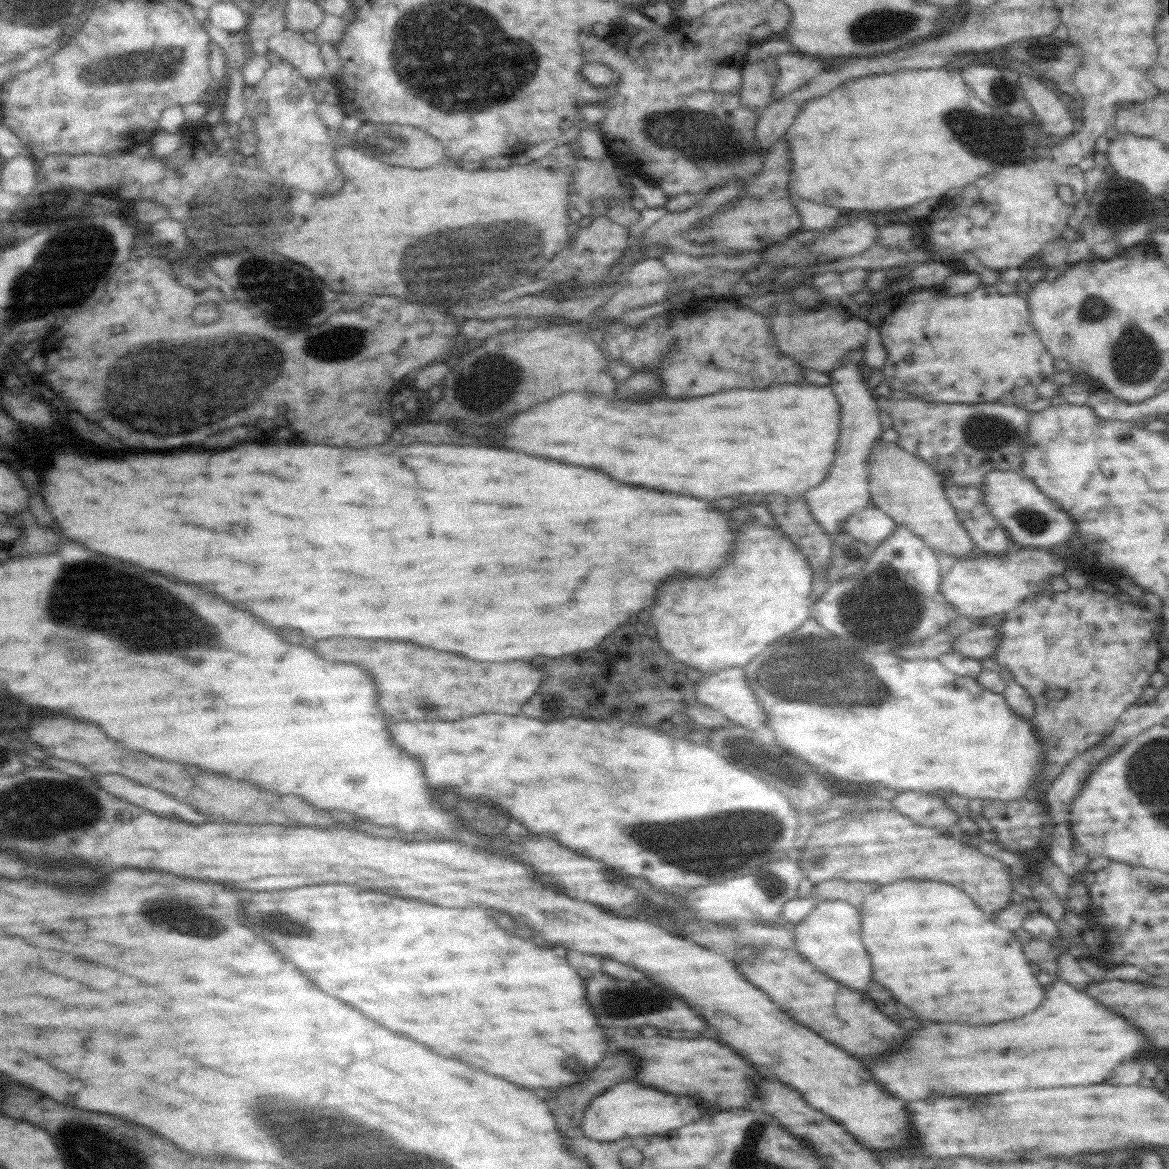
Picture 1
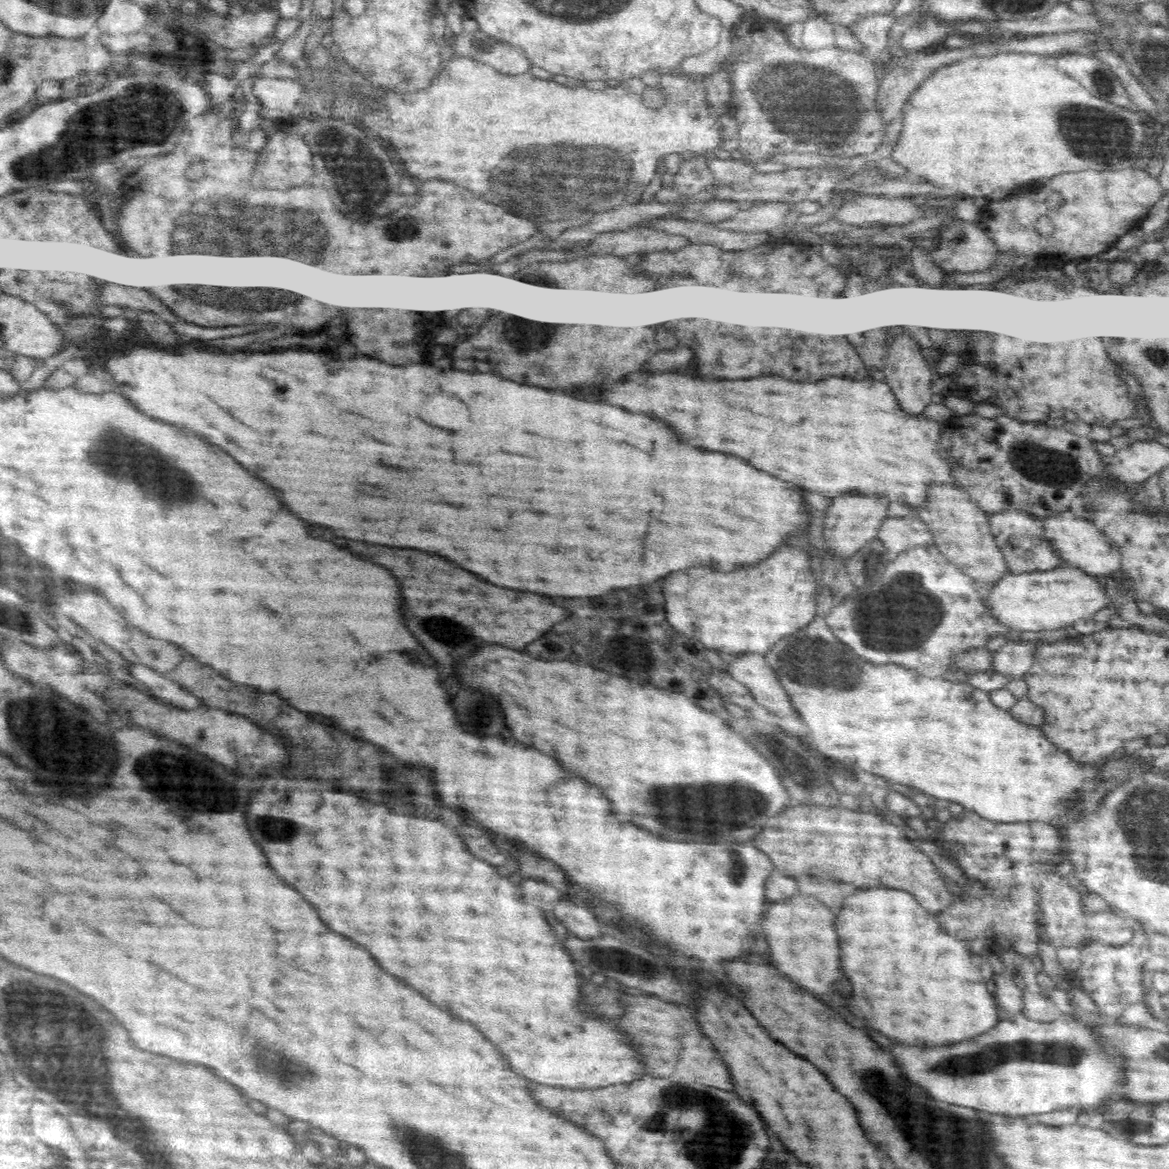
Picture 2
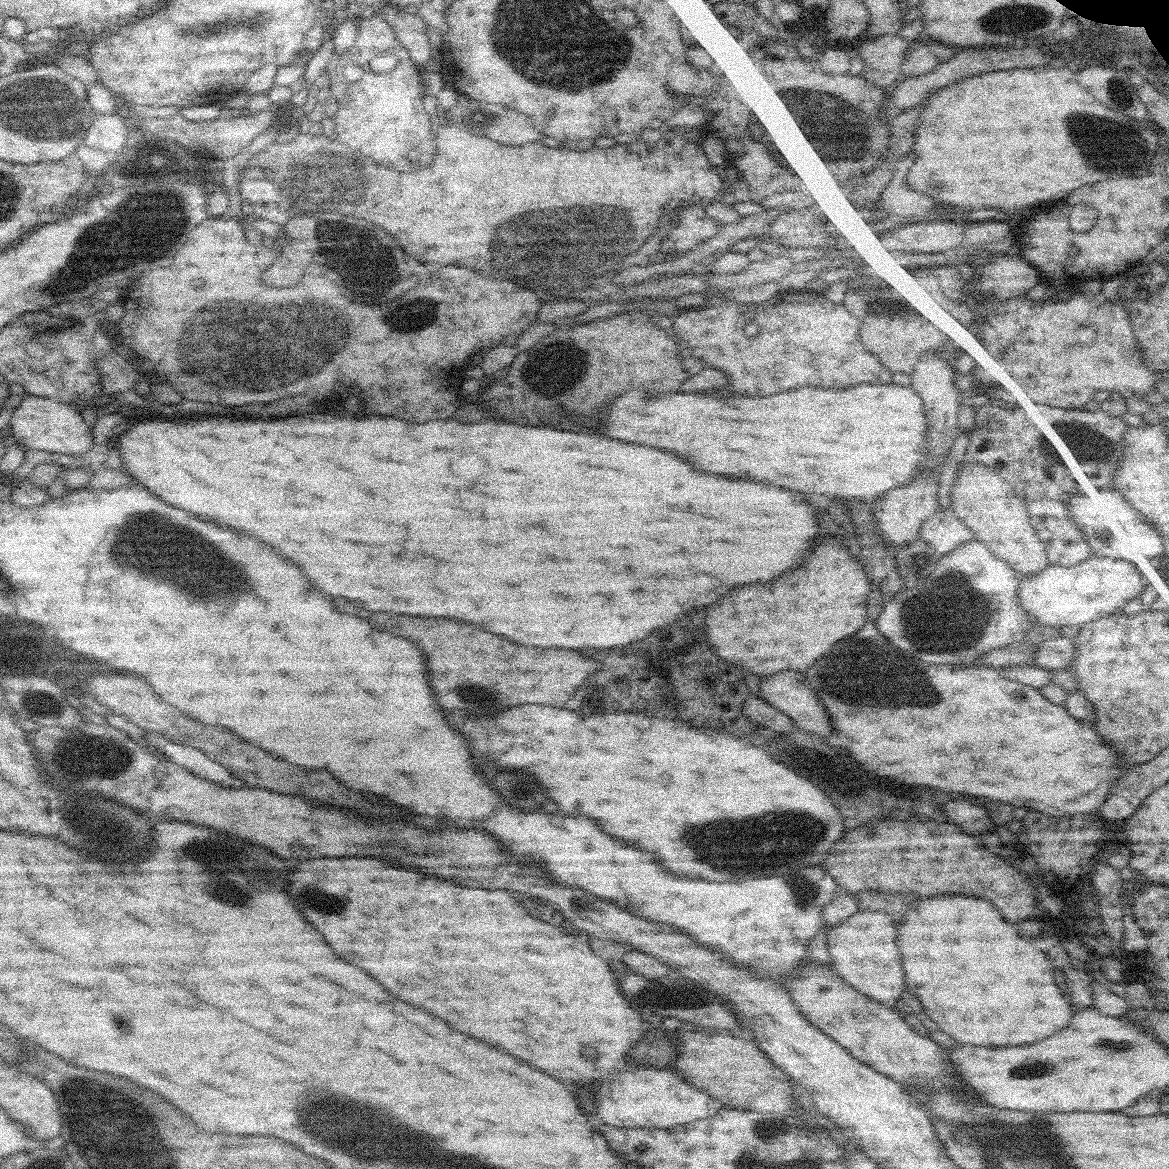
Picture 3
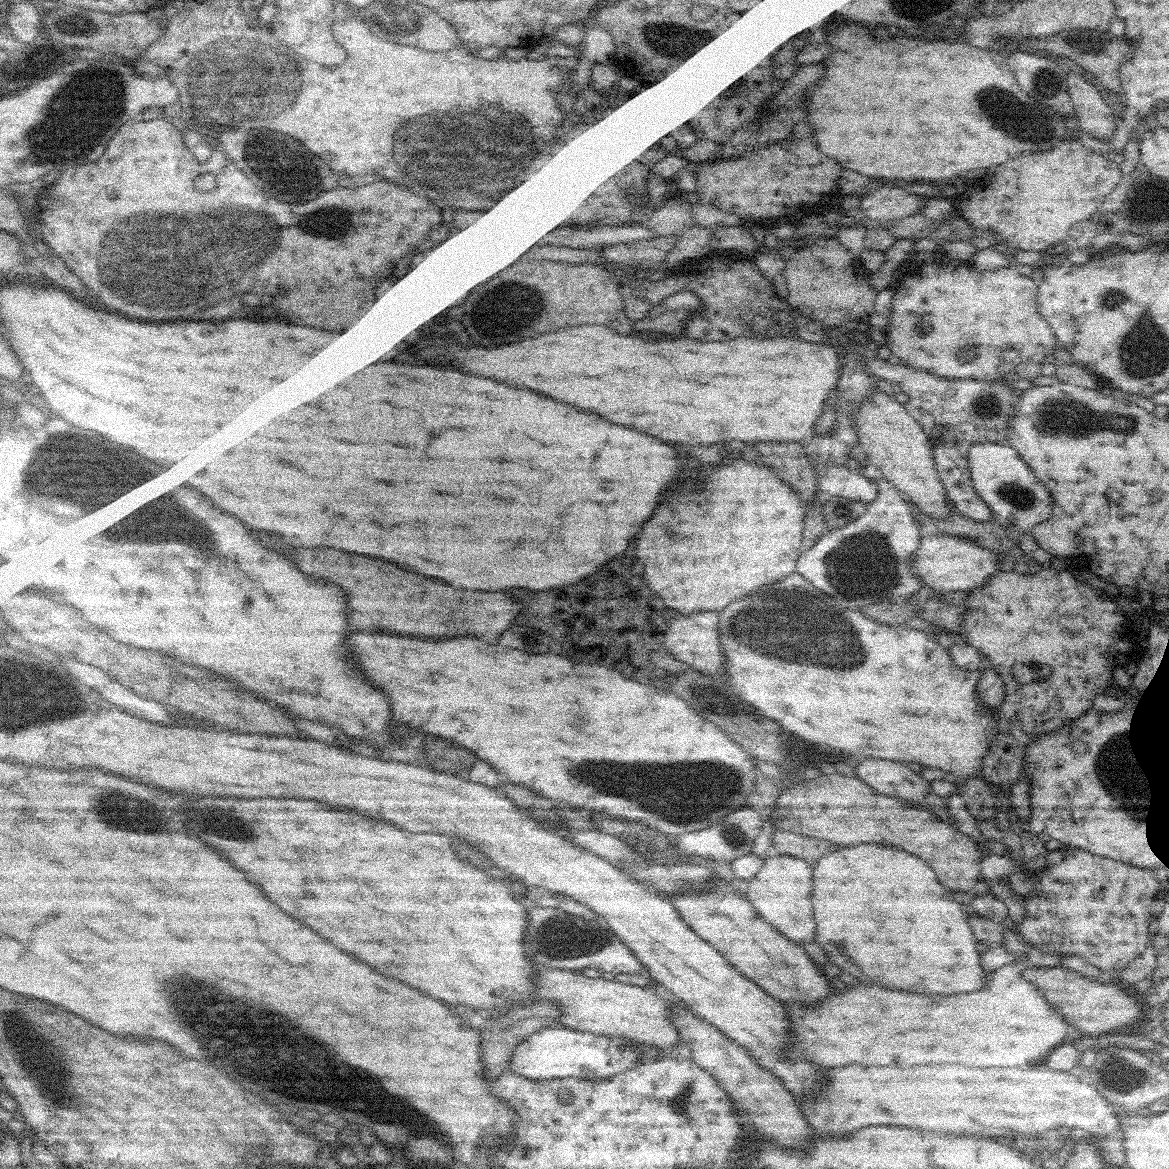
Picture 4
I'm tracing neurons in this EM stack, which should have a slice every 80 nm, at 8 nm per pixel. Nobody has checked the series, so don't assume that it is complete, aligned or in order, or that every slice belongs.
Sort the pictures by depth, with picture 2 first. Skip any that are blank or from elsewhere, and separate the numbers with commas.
2, 3, 1, 4

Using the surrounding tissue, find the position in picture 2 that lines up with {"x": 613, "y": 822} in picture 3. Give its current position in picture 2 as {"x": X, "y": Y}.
{"x": 560, "y": 762}

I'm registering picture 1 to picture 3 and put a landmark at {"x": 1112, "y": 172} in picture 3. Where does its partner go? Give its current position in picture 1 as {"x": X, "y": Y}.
{"x": 1005, "y": 169}

